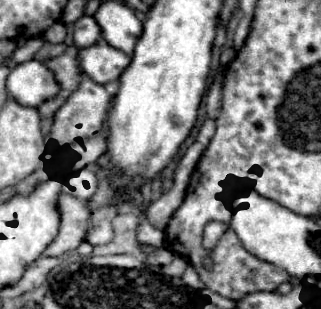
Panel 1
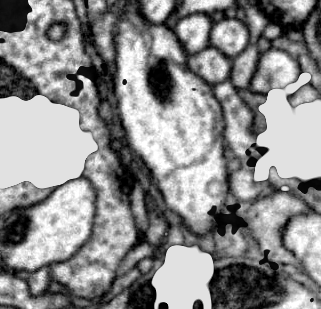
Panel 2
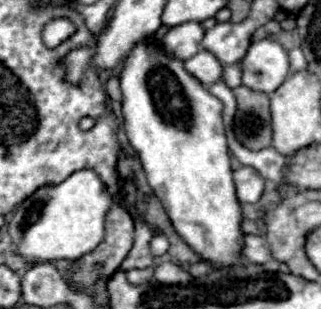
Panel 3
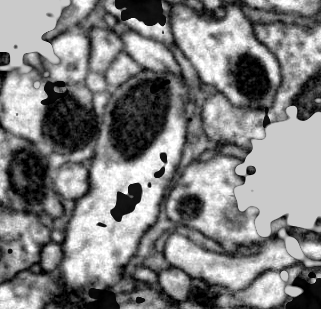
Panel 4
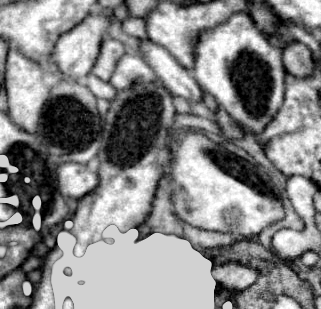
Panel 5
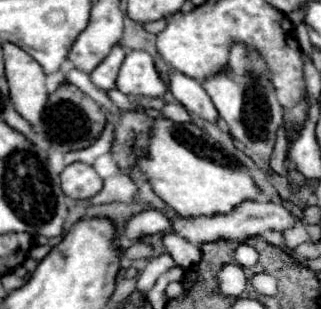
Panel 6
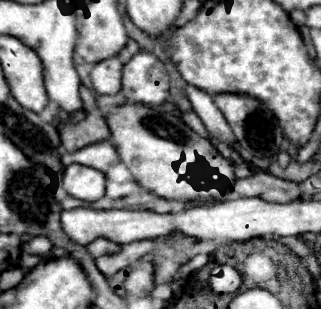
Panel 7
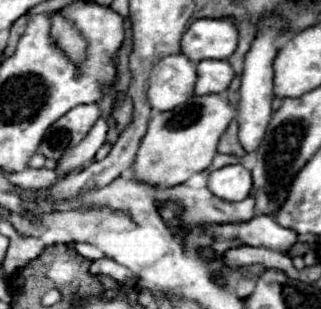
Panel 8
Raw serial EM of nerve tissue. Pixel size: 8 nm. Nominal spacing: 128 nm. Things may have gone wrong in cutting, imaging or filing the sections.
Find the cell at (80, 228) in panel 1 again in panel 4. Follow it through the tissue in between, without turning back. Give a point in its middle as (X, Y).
(20, 238)

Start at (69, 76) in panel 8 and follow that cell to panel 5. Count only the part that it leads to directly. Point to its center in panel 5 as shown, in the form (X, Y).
(177, 28)

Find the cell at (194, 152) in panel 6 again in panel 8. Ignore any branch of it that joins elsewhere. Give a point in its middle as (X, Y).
(181, 142)

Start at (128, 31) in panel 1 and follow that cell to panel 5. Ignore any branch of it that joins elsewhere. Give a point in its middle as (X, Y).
(169, 73)

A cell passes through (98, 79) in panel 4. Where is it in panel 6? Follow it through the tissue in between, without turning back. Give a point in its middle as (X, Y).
(123, 103)

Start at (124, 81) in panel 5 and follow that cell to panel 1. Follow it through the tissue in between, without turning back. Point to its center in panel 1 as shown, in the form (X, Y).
(104, 64)

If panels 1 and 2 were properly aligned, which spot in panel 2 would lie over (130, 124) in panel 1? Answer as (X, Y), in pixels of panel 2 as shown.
(190, 124)

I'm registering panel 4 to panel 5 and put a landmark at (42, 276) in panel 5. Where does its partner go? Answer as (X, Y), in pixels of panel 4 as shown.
(42, 276)

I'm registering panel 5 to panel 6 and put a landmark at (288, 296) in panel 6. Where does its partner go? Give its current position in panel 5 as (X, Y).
(288, 296)

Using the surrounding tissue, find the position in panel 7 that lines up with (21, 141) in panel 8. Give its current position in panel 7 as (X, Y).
(299, 141)

